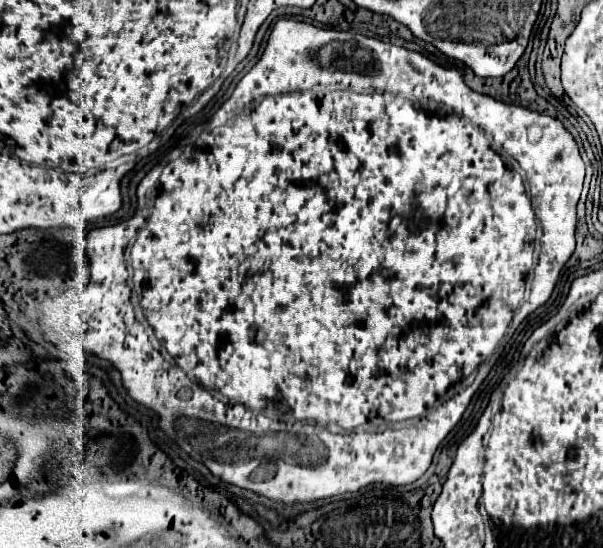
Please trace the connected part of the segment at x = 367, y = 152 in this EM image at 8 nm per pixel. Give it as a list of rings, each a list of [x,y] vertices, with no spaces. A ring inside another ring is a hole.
[[[278,19],[262,57],[240,79],[230,99],[220,105],[214,117],[222,117],[220,123],[224,125],[208,125],[212,129],[204,129],[196,143],[188,145],[178,159],[170,161],[166,167],[164,162],[159,163],[141,180],[136,193],[139,198],[137,209],[131,218],[80,235],[86,243],[84,255],[88,257],[90,279],[84,289],[66,289],[62,295],[46,303],[46,307],[50,307],[50,315],[54,315],[52,333],[62,337],[60,341],[70,341],[70,337],[76,337],[86,355],[106,359],[120,373],[126,393],[136,403],[158,415],[160,431],[168,433],[182,451],[204,463],[210,473],[224,483],[248,489],[282,505],[312,503],[334,495],[356,493],[372,483],[394,487],[414,483],[428,471],[440,441],[460,421],[473,395],[487,377],[487,371],[495,363],[495,358],[488,357],[497,357],[498,360],[503,347],[521,322],[550,299],[564,263],[574,253],[576,205],[585,178],[585,164],[574,137],[560,119],[530,111],[526,107],[506,105],[490,95],[476,93],[464,83],[456,69],[446,69],[418,51],[292,19]],[[537,217],[544,227],[544,235],[543,228],[537,225]],[[135,238],[130,249],[130,265],[134,269],[131,290],[128,287],[130,274],[123,255],[124,247],[129,243],[126,239]],[[132,293],[138,305],[142,305],[150,325],[140,323],[134,315]],[[102,329],[106,329],[106,353],[100,353]],[[190,381],[200,387],[190,387]],[[266,417],[280,423],[298,423],[300,437],[280,435],[280,439],[264,439],[266,433],[282,433],[282,427],[278,427],[278,423],[270,423]],[[332,425],[340,427],[334,435],[328,431]],[[236,429],[242,435],[250,433],[250,437],[234,437]]]

